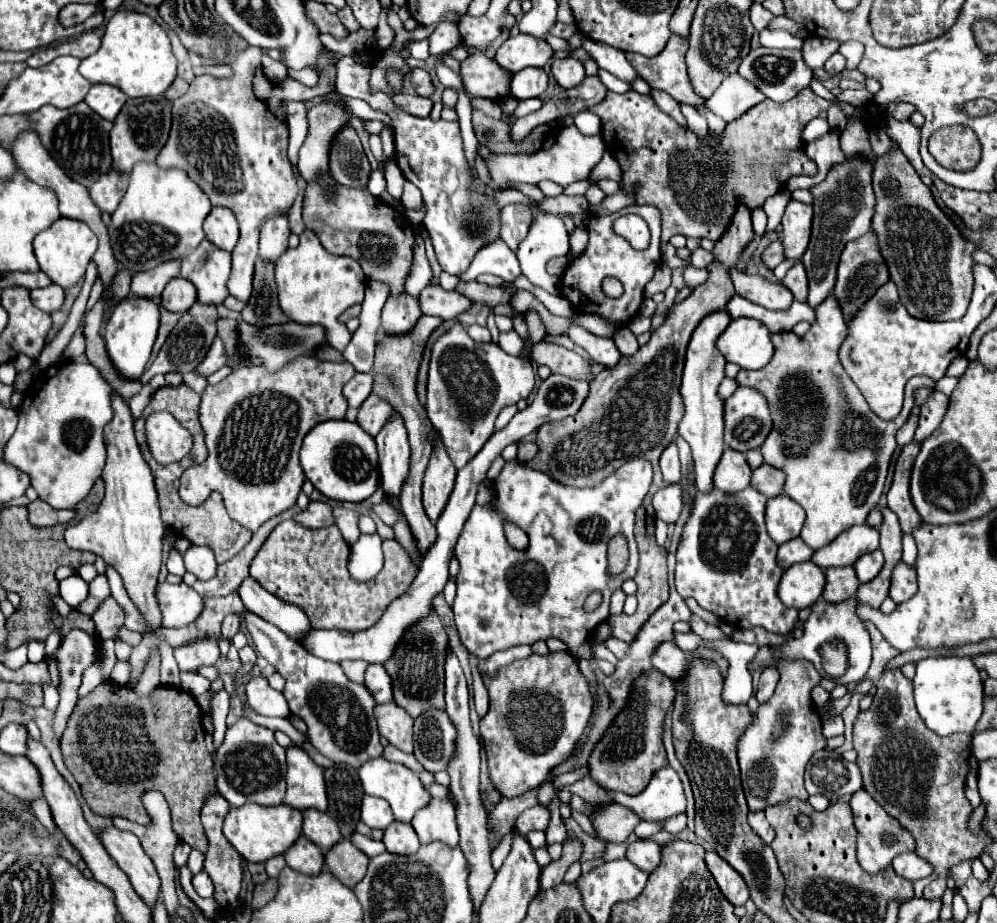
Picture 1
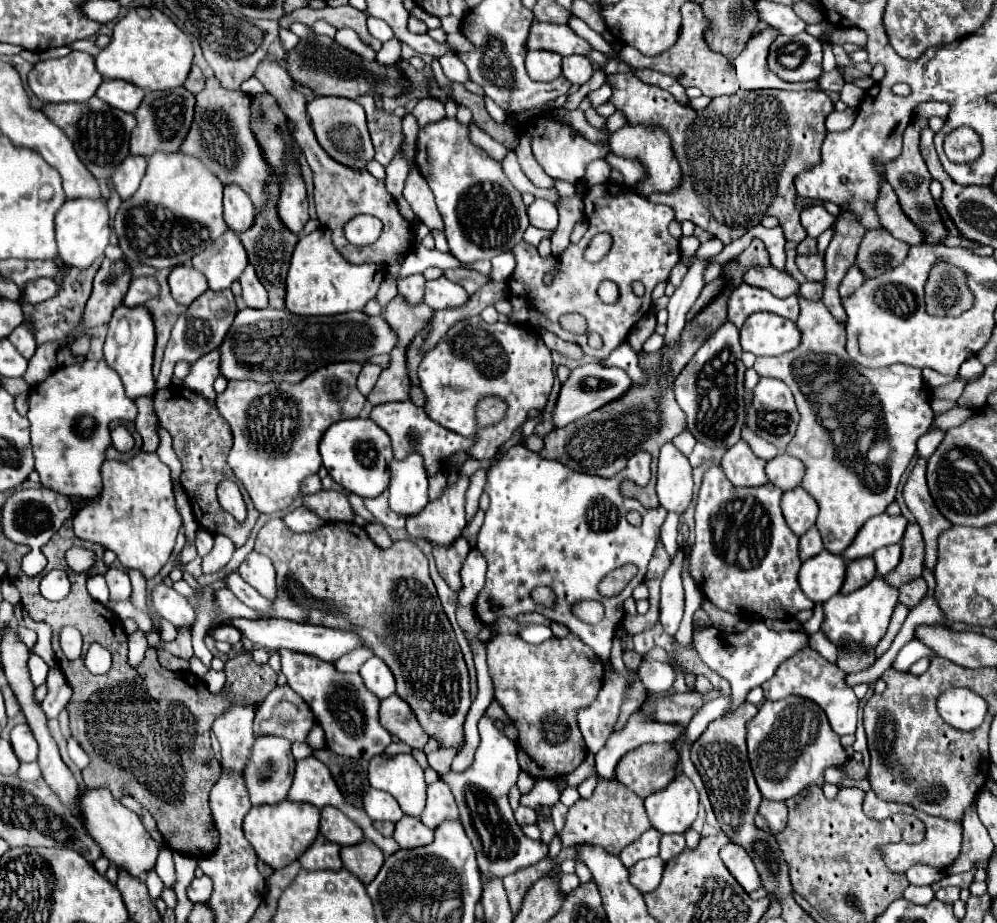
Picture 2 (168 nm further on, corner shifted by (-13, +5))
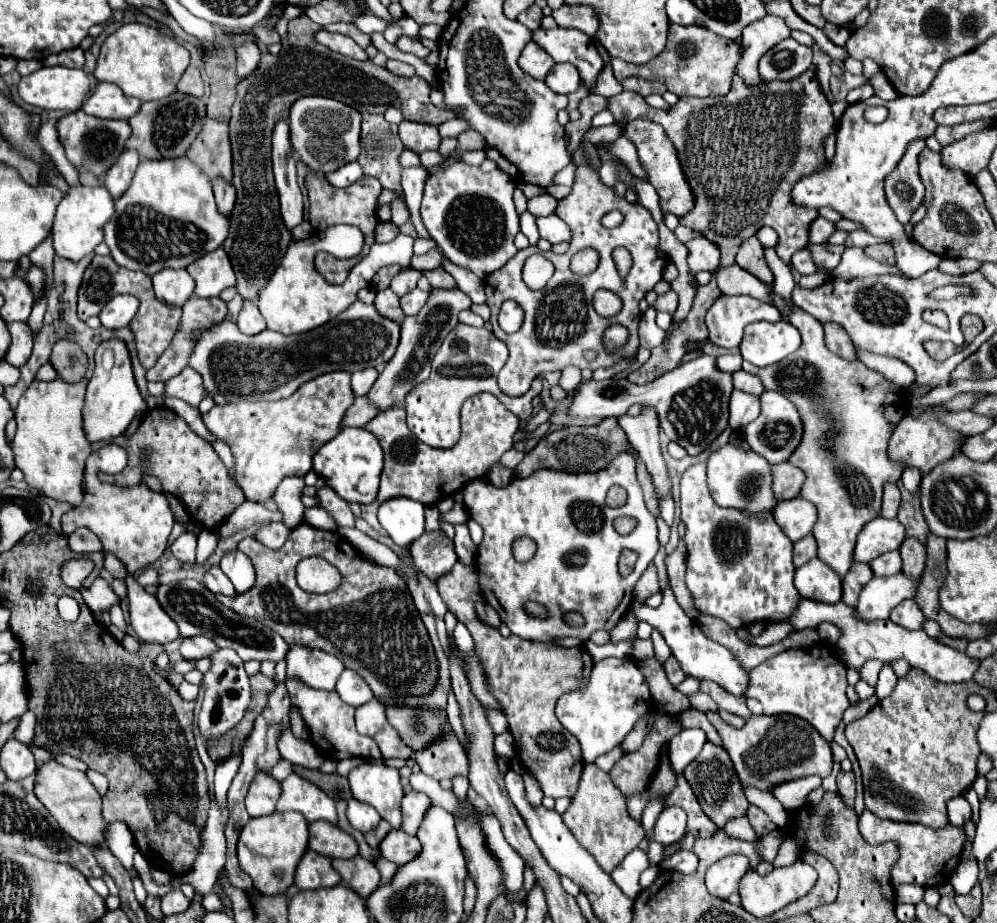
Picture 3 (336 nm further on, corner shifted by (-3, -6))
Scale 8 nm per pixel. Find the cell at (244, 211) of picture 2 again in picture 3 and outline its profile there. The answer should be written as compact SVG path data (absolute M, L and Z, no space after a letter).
M214 180L212 182L214 186L214 196L216 196L216 206L218 206L218 212L226 218L230 218L232 214L232 208L234 208L234 200L236 200L236 190L232 184L224 182L224 180Z

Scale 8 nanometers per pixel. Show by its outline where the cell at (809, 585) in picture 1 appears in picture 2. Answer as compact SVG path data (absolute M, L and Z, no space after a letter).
M822 551L800 567L800 587L814 601L824 603L840 593L846 575L846 561L840 555Z

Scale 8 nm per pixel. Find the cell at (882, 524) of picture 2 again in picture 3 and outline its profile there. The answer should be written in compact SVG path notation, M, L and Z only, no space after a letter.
M882 516L870 520L858 534L854 548L854 562L870 562L880 554L898 550L904 540L904 526L898 520L886 520Z

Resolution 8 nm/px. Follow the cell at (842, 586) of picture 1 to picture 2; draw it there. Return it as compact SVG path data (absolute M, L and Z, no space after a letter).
M872 557L854 559L846 569L846 581L844 581L842 593L854 593L856 589L868 585L874 577L876 577L876 565Z

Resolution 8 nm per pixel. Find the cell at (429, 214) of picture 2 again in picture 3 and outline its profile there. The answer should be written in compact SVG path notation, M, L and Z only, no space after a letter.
M392 200L392 222L396 224L396 226L402 226L402 224L406 224L408 222L408 218L410 218L410 210L408 210L408 206L406 206L406 202L404 200Z

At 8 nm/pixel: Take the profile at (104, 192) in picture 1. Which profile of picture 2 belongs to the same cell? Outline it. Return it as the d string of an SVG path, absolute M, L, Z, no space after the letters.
M128 155L126 161L122 161L122 165L118 165L118 169L112 175L112 181L114 181L114 187L122 199L128 199L130 195L136 193L140 181L144 177L144 171L146 171L144 157Z

